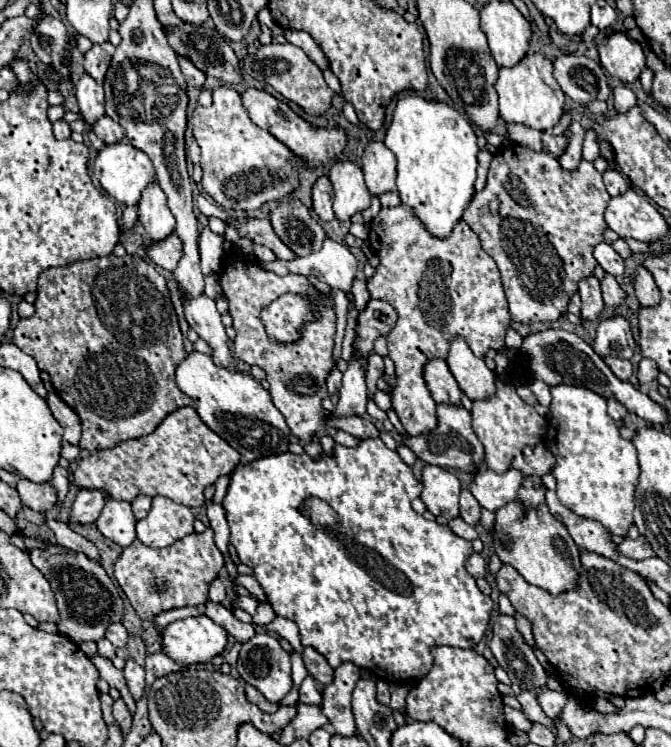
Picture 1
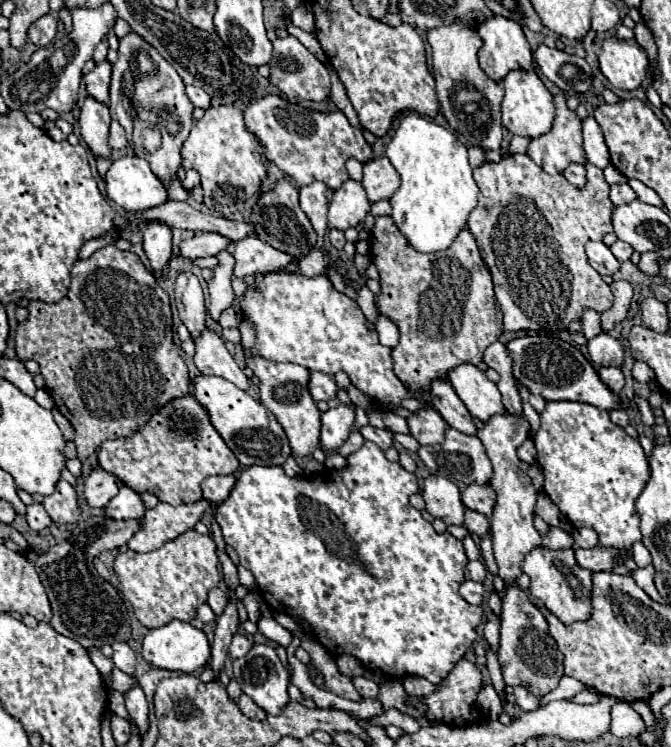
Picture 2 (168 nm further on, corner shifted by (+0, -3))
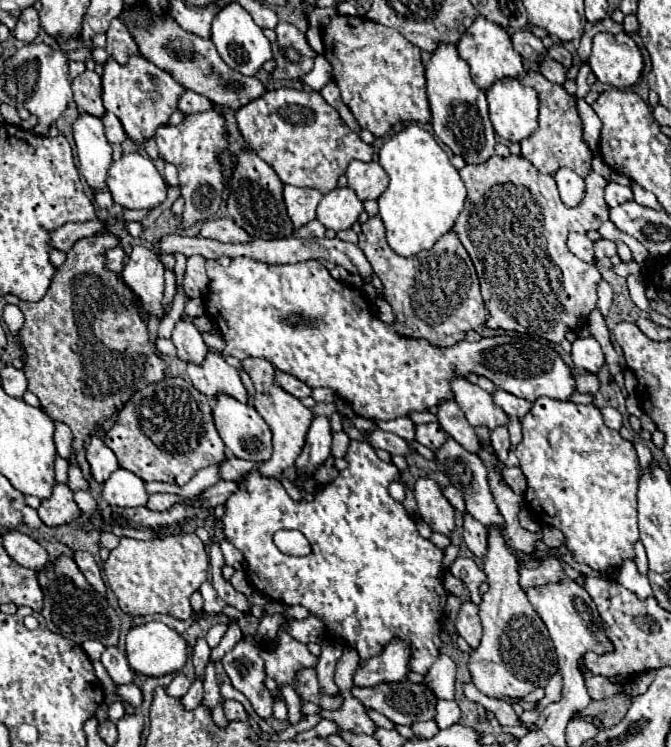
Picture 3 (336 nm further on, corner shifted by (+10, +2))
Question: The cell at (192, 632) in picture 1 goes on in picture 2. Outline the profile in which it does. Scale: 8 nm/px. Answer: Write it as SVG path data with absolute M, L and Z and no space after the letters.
M174 619L168 625L148 631L148 635L144 637L144 643L142 643L142 655L154 667L182 671L182 673L194 673L208 663L210 643L208 643L208 637L202 629L194 627L192 623L184 623L184 621Z

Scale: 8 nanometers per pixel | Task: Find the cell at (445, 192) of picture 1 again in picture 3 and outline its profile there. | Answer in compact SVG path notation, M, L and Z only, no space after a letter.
M410 124L402 132L394 134L380 148L378 156L380 166L390 178L386 192L378 198L388 246L404 258L430 250L440 236L452 230L464 206L466 188L458 170L450 164L448 154L440 148L434 136L416 124Z

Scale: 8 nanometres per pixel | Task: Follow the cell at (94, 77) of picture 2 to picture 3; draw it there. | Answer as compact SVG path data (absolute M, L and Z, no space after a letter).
M84 72L72 80L72 92L74 92L74 102L78 106L80 114L94 114L96 118L104 116L104 106L102 106L102 86L100 86L100 76L96 72Z

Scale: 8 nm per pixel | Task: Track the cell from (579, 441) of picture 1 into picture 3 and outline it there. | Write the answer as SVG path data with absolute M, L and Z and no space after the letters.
M538 398L522 418L522 442L514 454L526 476L526 506L544 526L562 530L572 560L606 572L634 556L638 536L636 490L640 466L634 444L602 422L596 406Z

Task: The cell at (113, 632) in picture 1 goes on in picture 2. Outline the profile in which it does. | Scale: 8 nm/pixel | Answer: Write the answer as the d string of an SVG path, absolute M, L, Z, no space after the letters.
M116 641L116 643L112 645L112 649L114 649L114 657L112 657L114 665L116 665L118 669L122 669L124 673L134 675L134 665L136 665L136 655L134 655L134 651L132 651L124 641Z

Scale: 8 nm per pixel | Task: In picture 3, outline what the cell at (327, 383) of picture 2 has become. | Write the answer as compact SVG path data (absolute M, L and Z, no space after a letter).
M280 370L274 372L274 384L280 386L282 390L286 390L288 394L296 396L296 398L302 398L302 396L310 396L312 394L312 390L304 382L300 382L298 378L294 378L294 376L286 374L286 372L280 372Z

